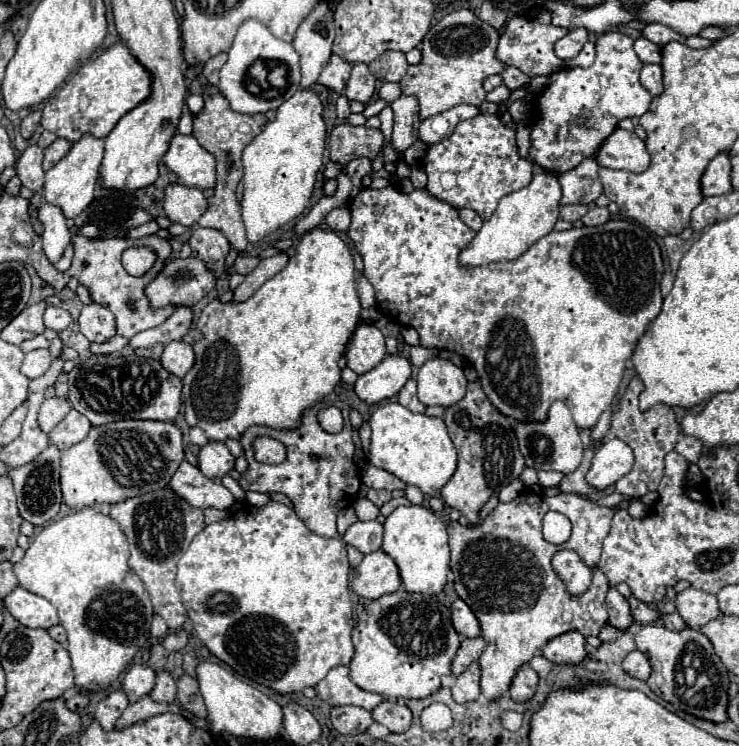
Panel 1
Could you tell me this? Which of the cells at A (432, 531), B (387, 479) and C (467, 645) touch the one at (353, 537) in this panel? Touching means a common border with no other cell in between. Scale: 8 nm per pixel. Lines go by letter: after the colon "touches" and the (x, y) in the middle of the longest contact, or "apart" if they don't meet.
A: touches (383, 534)
B: apart
C: apart

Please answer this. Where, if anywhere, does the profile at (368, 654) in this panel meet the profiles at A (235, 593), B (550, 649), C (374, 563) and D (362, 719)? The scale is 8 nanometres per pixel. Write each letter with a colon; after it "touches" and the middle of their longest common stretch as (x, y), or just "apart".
A: touches (352, 645)
B: apart
C: touches (383, 595)
D: apart

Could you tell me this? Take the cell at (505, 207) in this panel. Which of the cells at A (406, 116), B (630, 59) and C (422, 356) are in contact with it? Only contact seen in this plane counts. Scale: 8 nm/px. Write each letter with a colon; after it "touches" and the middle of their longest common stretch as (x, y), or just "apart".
A: apart
B: touches (546, 171)
C: apart

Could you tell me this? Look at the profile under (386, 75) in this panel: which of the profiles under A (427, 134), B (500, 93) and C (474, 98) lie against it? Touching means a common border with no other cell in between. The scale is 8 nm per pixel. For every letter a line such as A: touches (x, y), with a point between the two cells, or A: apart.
A: apart
B: apart
C: touches (404, 74)

